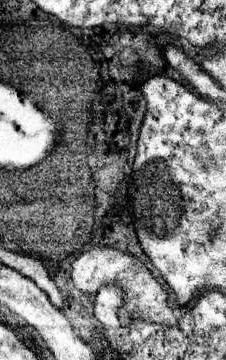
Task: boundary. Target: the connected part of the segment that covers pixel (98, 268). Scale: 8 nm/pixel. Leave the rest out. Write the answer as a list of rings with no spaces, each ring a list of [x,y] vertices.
[[[111,246],[91,248],[73,260],[71,280],[83,294],[89,294],[89,296],[97,294],[97,290],[105,284],[119,286],[123,290],[123,300],[125,300],[125,304],[119,310],[119,320],[123,326],[127,326],[125,322],[135,318],[163,324],[163,326],[177,326],[177,312],[169,306],[165,288],[151,276],[151,272],[143,266],[143,262],[131,254],[123,254],[121,250]]]

